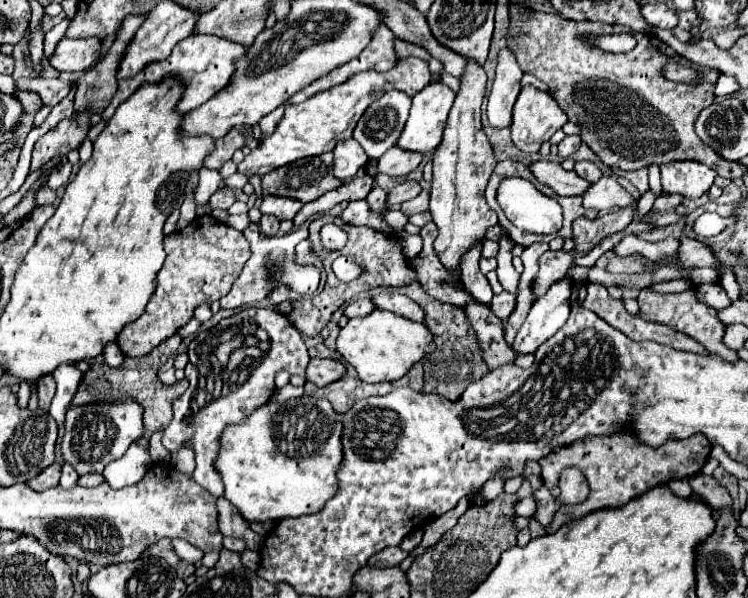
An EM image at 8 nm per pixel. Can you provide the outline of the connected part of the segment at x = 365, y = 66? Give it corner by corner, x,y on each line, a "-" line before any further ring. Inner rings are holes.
381,25
375,31
369,47
365,47
359,57
355,57
349,63
333,69
325,77
313,81
309,87
297,91
297,95
293,95
293,99
289,99
289,103
301,103
307,97
311,97
313,93
319,93
319,91
325,91
333,85
339,85
339,83
347,81
351,75
361,73
361,71
389,71
397,63
395,41
397,41
397,37
393,35
393,31
385,25

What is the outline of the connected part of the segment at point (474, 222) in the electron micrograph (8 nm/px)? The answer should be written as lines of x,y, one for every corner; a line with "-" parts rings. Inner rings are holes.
467,59
465,75
461,75
461,89
455,95
455,103
449,111
443,141
433,155
433,183
431,183
431,215
439,229
435,239
435,251
441,263
459,277
459,259
475,243
483,241
485,231
497,225
497,213
485,201
487,181
497,165
493,149
481,129
481,103
485,97
487,75
483,65
475,65

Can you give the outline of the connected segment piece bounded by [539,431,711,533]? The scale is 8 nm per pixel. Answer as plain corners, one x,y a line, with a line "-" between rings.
613,431
613,435
601,435
601,439
585,437
577,443
571,443
569,447
559,447
557,451
551,451
539,461
543,485
551,491
553,497
559,497
561,471
567,467
577,467
587,477
591,493
585,503
561,505
553,521
545,525
545,531
553,533
561,525
603,507
621,507
659,483
691,477
703,469
709,451
711,443
705,439
705,435
691,435
689,439
669,439
665,447
659,447
659,451
651,451
651,447
645,447
645,443
637,443
637,435
629,435
629,431

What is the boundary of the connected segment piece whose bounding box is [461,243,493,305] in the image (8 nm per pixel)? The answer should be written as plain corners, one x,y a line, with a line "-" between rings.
475,243
465,253
465,259
461,259
461,283
477,303
489,305
493,291
487,277
479,269
479,257
481,257
481,243

